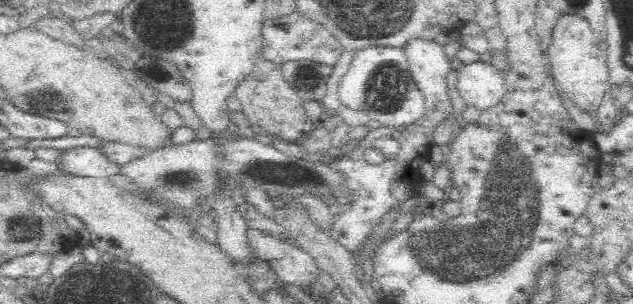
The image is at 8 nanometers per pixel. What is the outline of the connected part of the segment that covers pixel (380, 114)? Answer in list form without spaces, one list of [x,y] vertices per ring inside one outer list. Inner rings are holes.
[[[385,45],[368,46],[354,51],[350,67],[341,79],[341,84],[339,84],[339,104],[344,106],[344,110],[339,111],[342,115],[347,114],[345,110],[353,110],[353,112],[363,112],[365,116],[369,116],[375,134],[393,134],[395,132],[392,128],[413,125],[425,112],[423,93],[417,88],[409,72],[409,63],[404,49]]]

